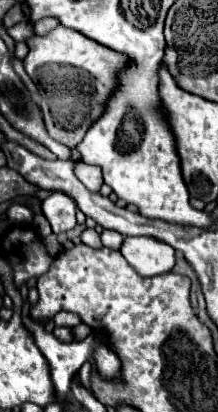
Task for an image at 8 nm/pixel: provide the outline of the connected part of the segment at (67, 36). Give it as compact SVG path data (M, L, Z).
M58 26L46 36L32 36L26 44L30 52L24 58L24 68L42 96L40 108L44 126L50 138L74 148L82 142L90 124L106 112L108 100L118 90L118 76L132 66L132 60L120 52L108 50L96 40L90 40L82 32L64 26Z

